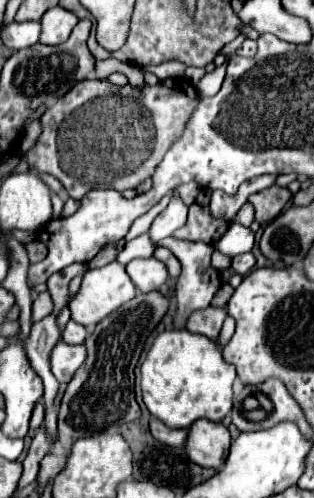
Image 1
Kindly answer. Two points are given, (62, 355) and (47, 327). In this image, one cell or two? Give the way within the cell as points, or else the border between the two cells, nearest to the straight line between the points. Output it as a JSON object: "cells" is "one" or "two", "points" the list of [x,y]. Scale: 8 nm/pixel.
{"cells":"two","points":[[59,341],[59,343],[56,343],[56,346],[53,348],[50,357],[50,363],[53,376],[55,376],[57,382],[60,382],[61,384]]}

